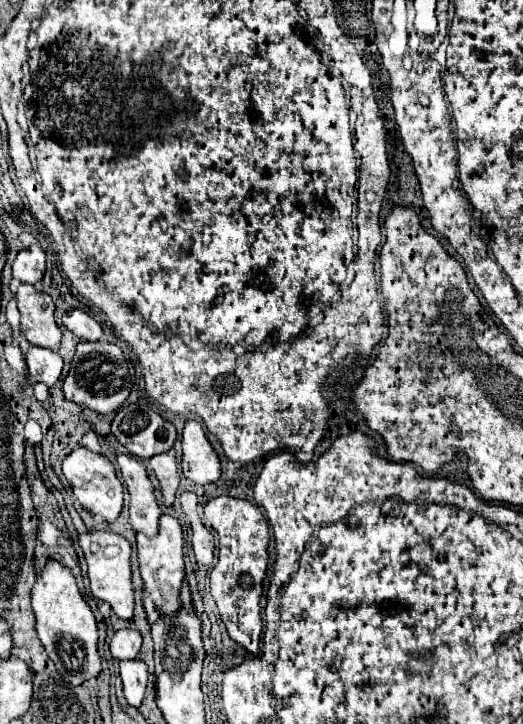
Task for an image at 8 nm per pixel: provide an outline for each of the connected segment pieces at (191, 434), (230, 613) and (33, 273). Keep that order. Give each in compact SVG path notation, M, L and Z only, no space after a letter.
M188 421L182 431L182 473L188 481L208 485L220 477L220 461L198 421Z
M230 495L214 497L204 507L204 517L210 527L220 537L220 551L218 563L210 573L210 591L218 605L220 617L228 629L228 635L242 647L246 647L252 655L260 649L260 633L262 633L262 619L260 619L260 595L262 595L262 581L266 577L268 567L268 525L262 517L260 509L244 499L236 499Z
M32 245L28 249L22 249L12 265L12 277L22 281L22 283L30 283L36 285L44 275L42 275L42 263L44 261L44 251L38 245Z

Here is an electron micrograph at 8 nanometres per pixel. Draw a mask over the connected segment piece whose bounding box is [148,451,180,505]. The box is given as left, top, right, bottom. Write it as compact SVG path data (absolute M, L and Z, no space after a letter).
M166 451L166 453L154 455L152 459L148 459L148 465L152 467L152 471L154 471L154 475L156 475L158 483L160 483L164 505L172 505L174 493L176 493L178 483L180 483L174 451Z

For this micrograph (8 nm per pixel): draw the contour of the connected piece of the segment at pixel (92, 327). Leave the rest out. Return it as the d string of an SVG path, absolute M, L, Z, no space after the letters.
M74 309L68 315L64 315L62 323L66 329L70 329L76 337L80 337L84 341L98 341L102 337L100 323L96 323L90 315L86 315L80 309Z

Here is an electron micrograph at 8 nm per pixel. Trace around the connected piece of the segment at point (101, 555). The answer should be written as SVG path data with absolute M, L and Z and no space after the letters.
M90 531L78 535L78 543L84 551L88 563L88 577L90 577L90 591L96 599L110 603L116 617L124 621L132 621L134 617L134 591L132 591L132 571L130 571L130 543L112 531Z

